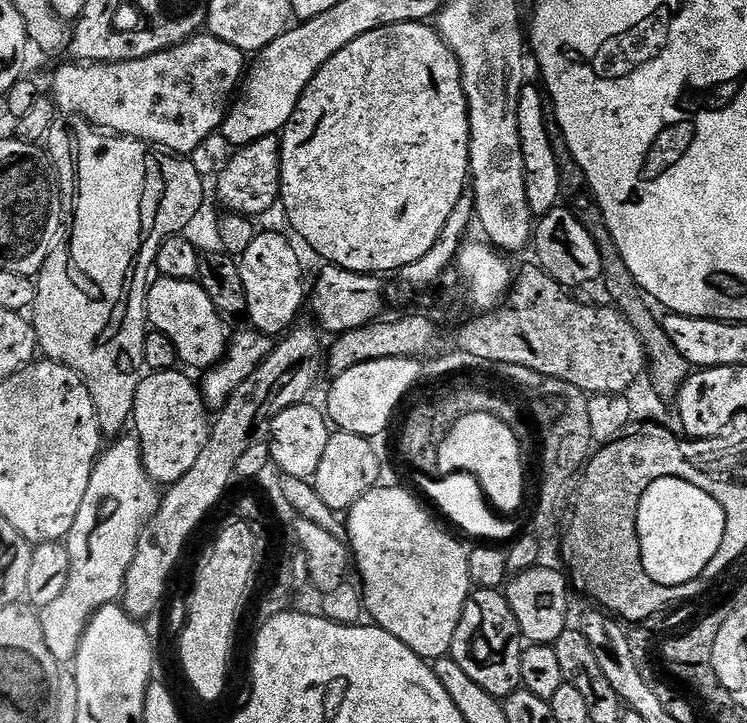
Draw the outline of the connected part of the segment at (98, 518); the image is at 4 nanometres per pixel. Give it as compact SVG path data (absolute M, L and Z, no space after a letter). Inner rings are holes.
M124 434L113 440L116 441L109 448L107 445L101 451L78 518L74 518L72 536L76 544L66 590L38 612L46 646L50 646L50 654L61 666L71 665L76 659L83 632L95 612L123 597L126 574L136 557L140 538L160 508L161 489L146 474L135 435Z

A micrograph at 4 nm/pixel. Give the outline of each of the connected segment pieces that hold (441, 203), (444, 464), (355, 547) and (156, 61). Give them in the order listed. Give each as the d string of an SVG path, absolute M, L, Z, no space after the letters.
M406 22L405 24L387 24L370 34L354 38L330 62L326 62L314 74L310 86L302 94L290 122L282 133L280 141L280 199L284 212L288 215L288 224L324 259L329 265L345 268L351 272L365 274L399 273L401 268L418 262L438 242L446 218L454 214L458 198L466 194L470 184L470 118L468 103L462 86L462 70L456 55L439 34L439 31L428 22Z
M468 414L446 434L436 468L472 468L484 480L488 503L501 514L513 514L524 500L524 460L520 455L520 439L506 422L490 414Z
M371 488L346 513L347 541L354 568L360 571L359 587L364 598L364 611L371 623L398 638L414 654L429 662L447 657L452 651L454 630L462 618L468 593L474 585L468 565L469 549L463 548L444 528L432 521L432 516L404 488Z
M197 34L178 46L137 60L117 64L67 63L53 74L50 91L61 113L80 116L97 130L129 136L169 154L192 154L188 152L202 147L212 135L215 137L219 133L246 75L245 53L211 34Z

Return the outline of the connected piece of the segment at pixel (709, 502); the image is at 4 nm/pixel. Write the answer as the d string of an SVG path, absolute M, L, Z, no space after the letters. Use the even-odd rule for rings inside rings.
M678 477L659 478L641 498L638 532L646 574L662 586L678 587L703 577L710 558L714 558L718 546L722 546L726 514L706 490L698 490Z

